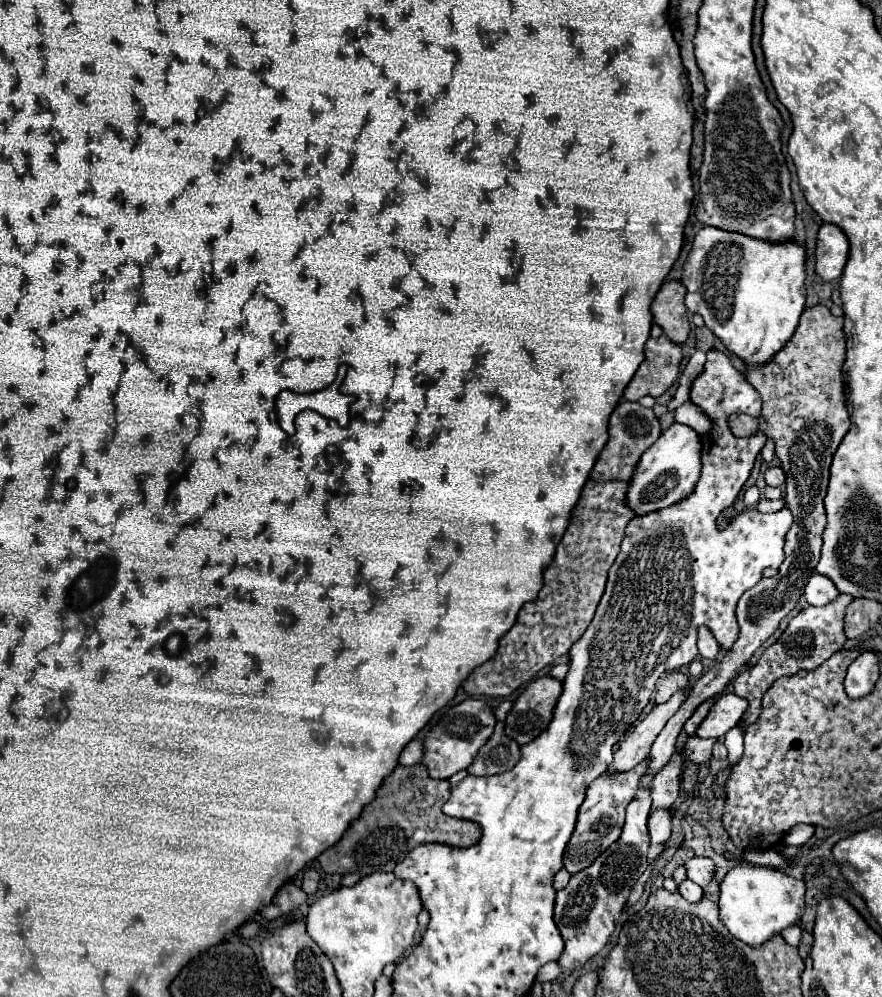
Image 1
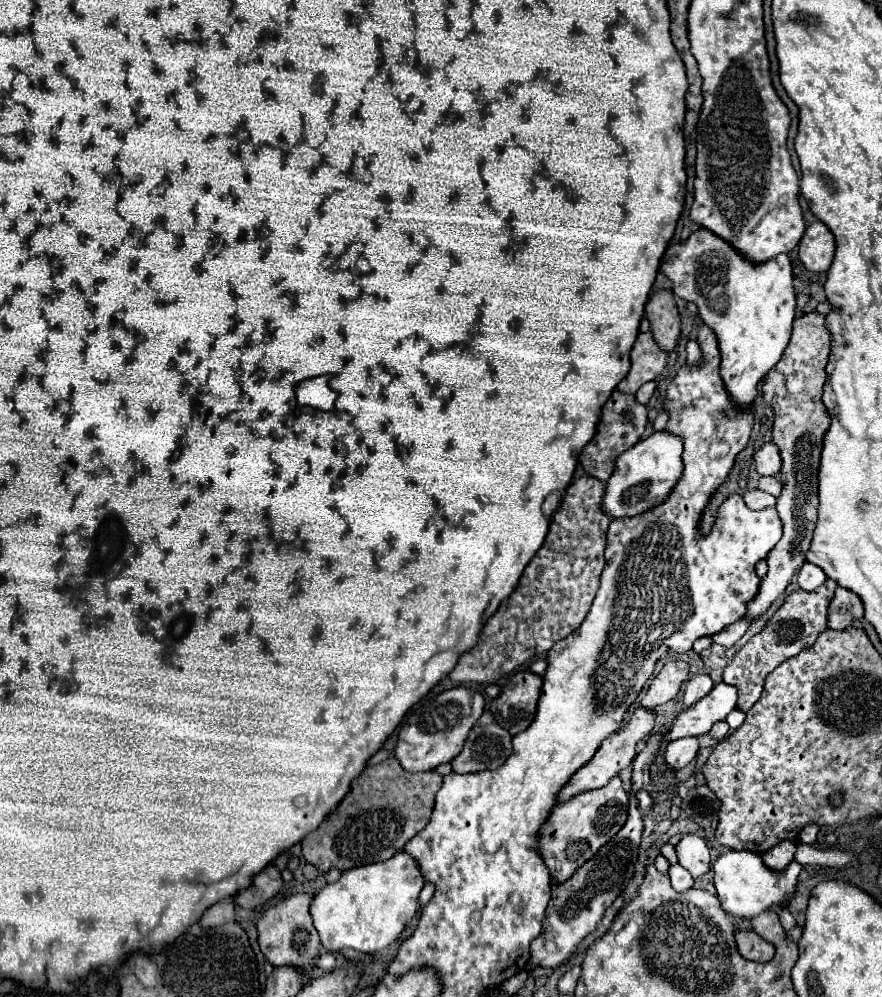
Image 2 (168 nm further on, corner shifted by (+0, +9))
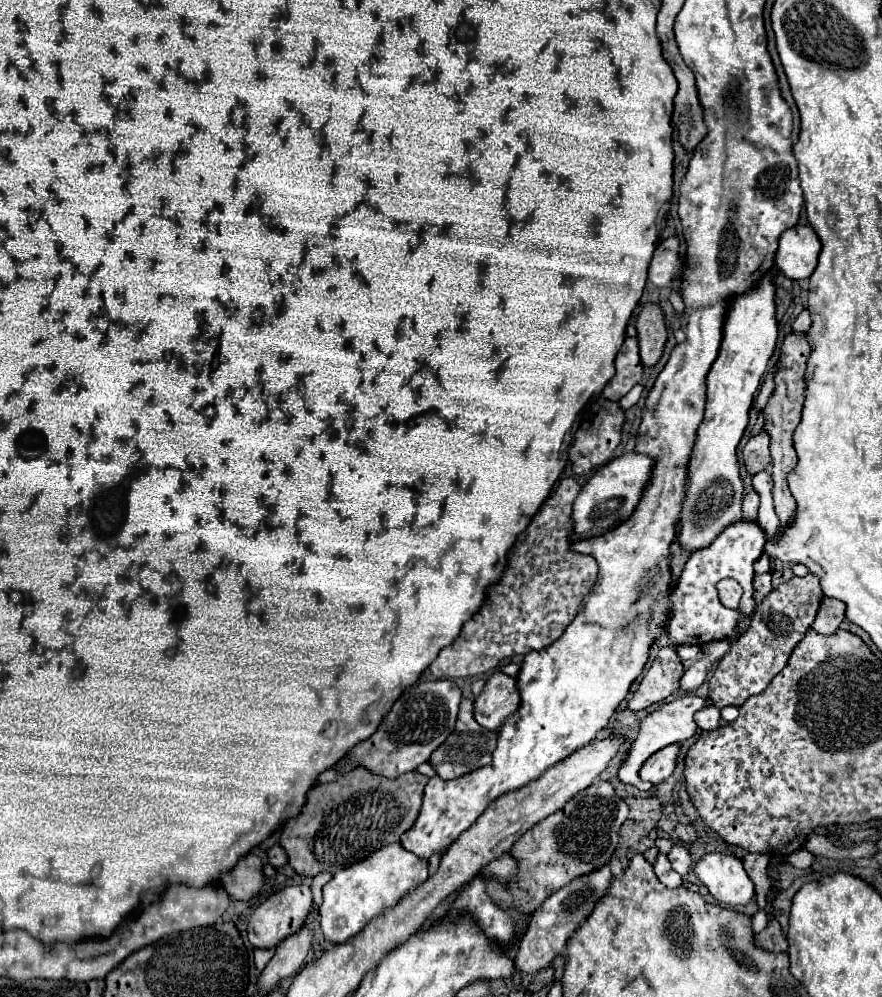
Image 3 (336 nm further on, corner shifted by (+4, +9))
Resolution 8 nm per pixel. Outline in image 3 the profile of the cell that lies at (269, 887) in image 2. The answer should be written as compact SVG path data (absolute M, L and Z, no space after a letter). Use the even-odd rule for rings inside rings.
M246 854L230 872L220 876L220 882L232 898L250 900L264 884L262 860L256 854Z

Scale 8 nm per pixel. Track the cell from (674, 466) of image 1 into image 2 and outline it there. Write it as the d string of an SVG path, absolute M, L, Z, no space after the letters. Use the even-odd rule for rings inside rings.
M668 430L654 432L646 440L640 440L632 450L626 450L618 460L614 474L608 480L608 494L604 496L604 510L614 518L636 516L664 502L676 482L682 478L684 440Z

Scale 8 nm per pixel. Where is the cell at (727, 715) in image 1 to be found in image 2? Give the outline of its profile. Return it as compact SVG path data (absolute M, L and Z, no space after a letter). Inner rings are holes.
M716 684L708 696L698 700L688 710L680 712L666 732L666 740L678 740L684 736L704 736L716 722L726 720L726 716L736 708L738 690L730 684Z

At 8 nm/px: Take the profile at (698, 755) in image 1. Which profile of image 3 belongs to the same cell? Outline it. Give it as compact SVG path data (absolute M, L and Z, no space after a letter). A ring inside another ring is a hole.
M670 744L668 748L662 748L660 752L652 754L640 768L638 776L642 780L648 780L652 784L664 782L676 768L676 758L680 752L680 744Z

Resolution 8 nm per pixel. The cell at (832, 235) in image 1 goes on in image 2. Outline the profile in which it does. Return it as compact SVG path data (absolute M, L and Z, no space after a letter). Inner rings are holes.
M816 220L810 224L800 240L800 262L812 272L828 272L836 252L836 242L830 228Z

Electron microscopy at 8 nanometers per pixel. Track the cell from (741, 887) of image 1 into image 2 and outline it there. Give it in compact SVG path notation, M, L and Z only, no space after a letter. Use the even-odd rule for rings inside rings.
M728 850L714 862L712 870L714 870L714 886L718 890L718 900L724 912L736 918L752 920L762 912L780 908L792 900L802 866L798 862L790 862L788 868L784 870L772 870L762 862L762 856L756 852Z

